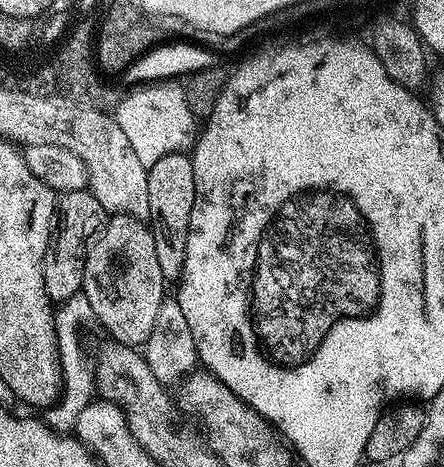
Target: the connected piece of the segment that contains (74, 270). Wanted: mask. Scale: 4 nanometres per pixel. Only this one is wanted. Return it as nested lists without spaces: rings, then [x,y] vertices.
[[[89,190],[58,193],[57,227],[54,229],[51,243],[47,246],[47,253],[43,256],[45,294],[49,294],[52,302],[62,302],[82,293],[87,249],[102,232],[108,219],[109,214]]]

